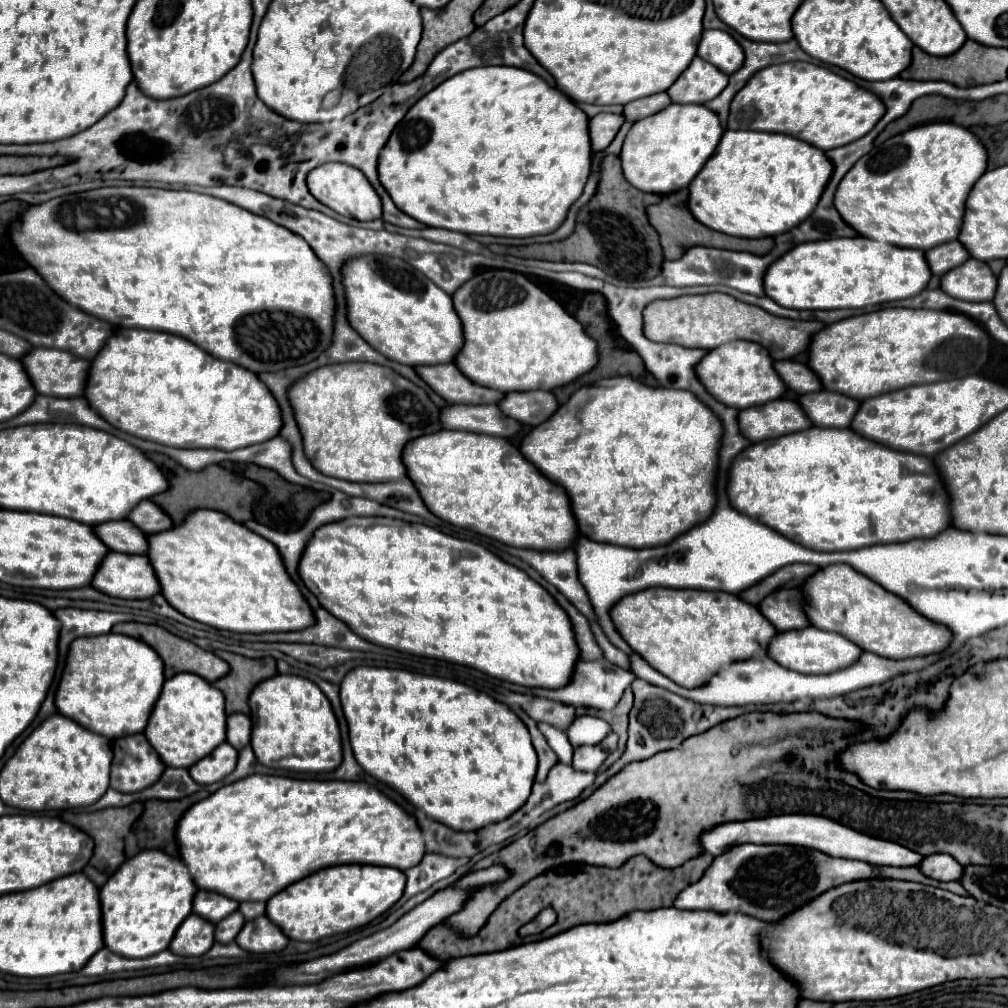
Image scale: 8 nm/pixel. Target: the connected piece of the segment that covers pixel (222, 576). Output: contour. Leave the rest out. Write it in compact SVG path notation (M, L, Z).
M194 509L180 525L170 531L148 535L148 561L160 583L160 593L182 615L216 629L234 633L272 633L298 631L314 623L314 615L296 583L284 569L278 549L264 537L252 533L228 515L212 509Z

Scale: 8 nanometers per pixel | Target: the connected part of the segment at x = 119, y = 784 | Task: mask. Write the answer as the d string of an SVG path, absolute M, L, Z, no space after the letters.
M144 733L126 735L114 739L112 743L112 771L110 771L110 787L122 793L136 793L144 787L150 787L160 779L164 771L164 763L152 747L148 747L148 739Z

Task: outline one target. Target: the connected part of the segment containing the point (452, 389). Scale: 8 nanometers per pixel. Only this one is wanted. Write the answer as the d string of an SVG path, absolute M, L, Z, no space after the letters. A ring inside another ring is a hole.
M440 363L440 365L428 365L428 367L414 367L414 371L418 373L418 377L422 381L426 381L442 399L446 399L448 403L498 403L498 399L502 399L504 395L488 389L488 387L480 387L476 383L472 383L468 377L464 377L458 367L454 363Z

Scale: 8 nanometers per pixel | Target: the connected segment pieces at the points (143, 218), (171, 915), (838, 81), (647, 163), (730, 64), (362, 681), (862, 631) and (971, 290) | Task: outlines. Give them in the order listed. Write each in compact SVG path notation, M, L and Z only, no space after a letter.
M100 187L84 193L64 195L40 205L28 207L16 223L10 223L8 237L20 257L48 283L48 287L60 295L70 305L78 307L84 313L90 313L106 323L116 327L138 327L164 331L178 337L184 337L214 355L216 359L236 363L246 367L252 373L262 371L282 371L294 365L308 363L316 359L322 351L328 349L332 341L332 325L334 325L334 295L332 295L332 279L328 269L320 259L316 259L310 247L300 239L300 235L292 235L292 231L284 231L284 227L276 227L268 223L268 219L260 219L260 215L252 215L250 211L240 211L232 203L224 203L224 199L208 197L192 191L172 191L172 189L156 189L156 187Z
M146 849L132 859L126 859L100 891L106 947L122 957L150 957L168 949L176 929L192 913L192 899L196 891L198 887L180 857L170 857L158 849Z
M780 63L760 69L732 99L728 129L754 129L792 135L822 151L864 137L884 115L884 103L826 67L812 63Z
M672 103L664 111L640 119L632 125L620 153L624 177L646 193L674 193L690 185L714 153L724 129L714 111L704 105Z
M710 29L702 33L700 45L698 45L698 57L720 67L720 71L724 71L726 75L732 75L744 63L742 47L734 41L730 33L718 31L718 29Z
M354 667L340 683L350 745L366 773L402 793L416 809L462 831L498 823L518 811L530 795L536 775L536 751L528 729L510 707L464 683L420 675L406 669Z
M844 563L818 569L802 583L800 589L804 599L804 613L810 625L844 635L862 651L868 649L870 653L890 659L908 659L942 651L952 639L950 631L944 625L932 623L926 617L918 615L900 597L884 591L878 583L866 579Z
M968 259L960 267L954 267L946 275L942 275L940 289L944 289L946 295L960 299L960 301L992 301L992 295L996 291L996 277L992 275L992 271L986 263L980 263L976 259Z

